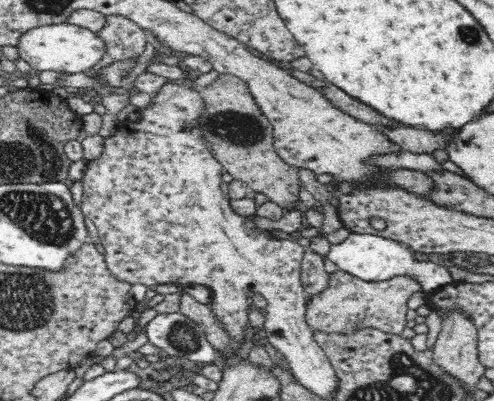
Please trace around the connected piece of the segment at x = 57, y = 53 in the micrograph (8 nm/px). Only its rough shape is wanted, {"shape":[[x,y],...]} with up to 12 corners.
{"shape":[[71,23],[26,31],[19,57],[37,72],[85,73],[106,42]]}

